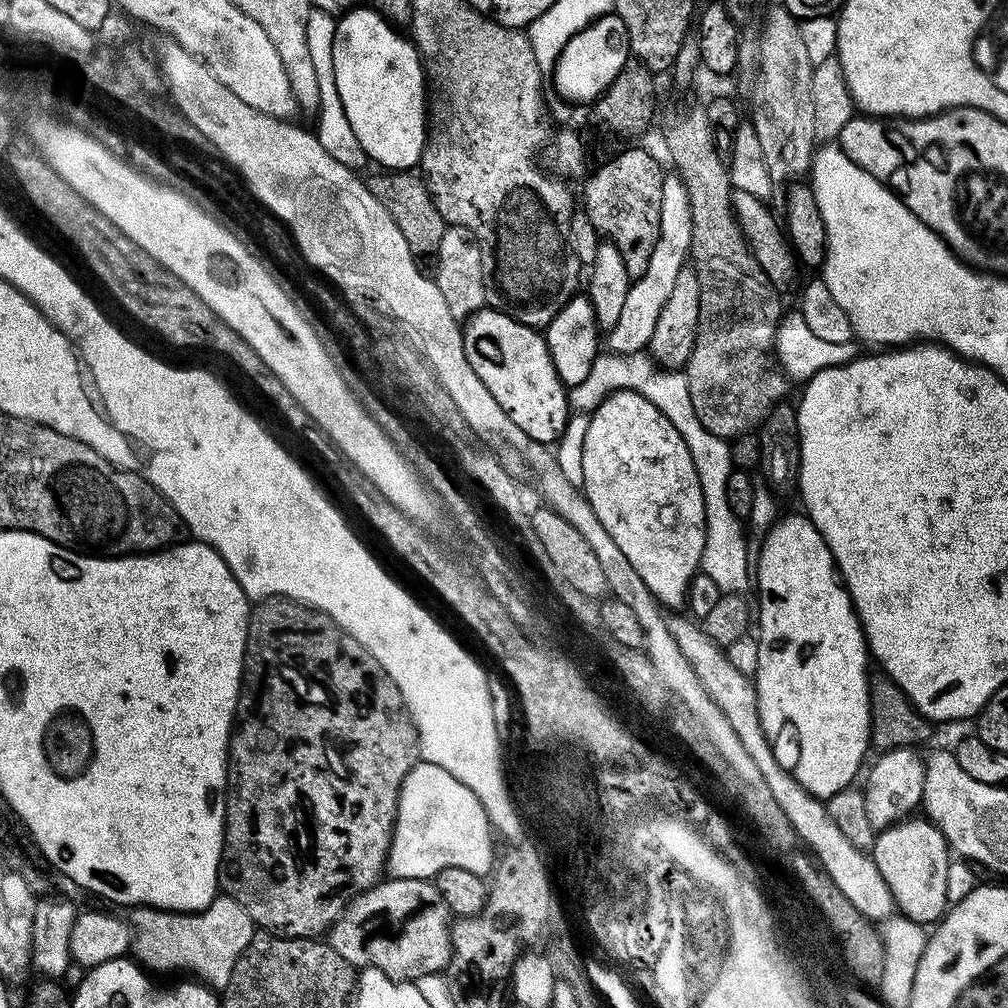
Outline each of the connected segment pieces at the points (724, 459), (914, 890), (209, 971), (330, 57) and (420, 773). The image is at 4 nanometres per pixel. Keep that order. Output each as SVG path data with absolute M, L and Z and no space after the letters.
M647 351L626 355L599 353L590 368L590 374L586 374L586 379L578 382L578 386L567 389L568 407L572 412L590 414L608 395L622 390L637 392L642 394L642 398L654 402L654 406L658 406L658 410L666 414L670 422L674 422L674 430L682 434L682 442L686 442L686 450L690 450L690 458L694 458L694 470L698 470L698 482L702 486L702 502L706 514L700 572L714 581L714 586L718 586L721 594L747 593L750 577L754 572L750 556L748 560L748 540L744 537L743 526L740 525L743 524L741 517L736 516L734 510L730 510L730 502L726 499L726 481L734 470L731 443L702 426L690 400L690 385L683 370L657 364Z
M912 816L883 829L872 845L872 857L879 873L890 886L893 901L901 915L925 926L937 923L947 911L946 875L952 852L934 822Z
M217 895L210 906L202 912L169 912L163 908L136 906L131 909L131 923L134 925L131 942L131 955L137 964L149 973L156 972L184 972L193 968L201 972L203 979L213 989L223 990L235 973L238 958L247 948L252 947L252 938L257 935L258 929L252 923L250 914L232 896Z
M313 10L306 18L306 47L310 49L310 62L314 62L316 85L320 95L320 125L314 128L314 135L322 150L330 154L330 158L338 158L342 166L356 170L359 169L360 160L362 161L360 143L350 126L350 118L346 118L346 110L342 106L342 98L338 98L338 86L334 82L334 34L337 23L337 17L331 12Z
M418 762L400 787L386 868L396 878L432 880L450 866L487 877L498 860L492 836L492 823L474 790L462 786L462 782L458 782L454 774L442 770L442 766Z

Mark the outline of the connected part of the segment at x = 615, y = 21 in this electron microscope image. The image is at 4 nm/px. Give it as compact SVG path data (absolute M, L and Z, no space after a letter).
M615 14L599 16L593 24L587 24L585 28L578 30L578 34L574 34L574 38L570 38L570 42L566 42L554 73L556 88L561 92L557 93L568 102L594 101L614 82L629 57L628 31L622 18Z

